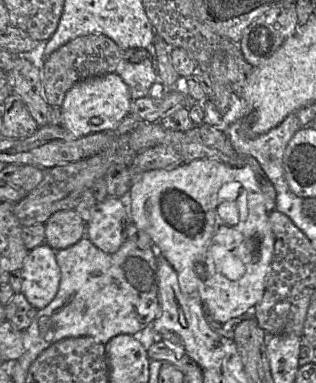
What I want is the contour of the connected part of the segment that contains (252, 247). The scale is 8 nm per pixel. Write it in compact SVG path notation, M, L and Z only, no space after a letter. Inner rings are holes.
M197 159L191 162L185 162L174 169L151 170L142 173L140 176L135 176L129 194L131 199L131 222L151 237L157 253L166 258L172 265L178 275L179 284L183 293L192 297L198 297L203 303L204 310L209 311L212 317L220 323L225 323L236 318L244 319L248 315L252 315L254 307L263 297L269 278L275 237L269 222L269 213L266 210L264 194L250 166L227 166L224 163L210 159ZM224 201L236 201L237 203L239 222L234 226L225 223L218 213L218 207Z

